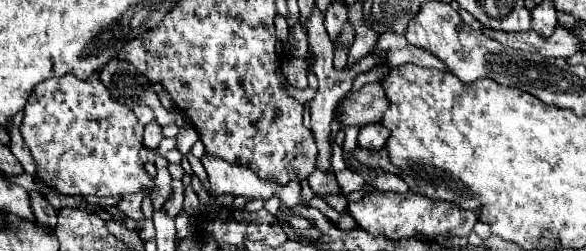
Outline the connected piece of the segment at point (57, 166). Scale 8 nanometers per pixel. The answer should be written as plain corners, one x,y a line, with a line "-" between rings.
93,73
85,81
65,75
61,79
47,79
45,83
39,83
27,99
21,135
37,165
37,179
47,187
57,189
61,195
109,197
131,195
139,189
155,187
153,177
147,175
137,153
137,147
143,147
143,125
127,105
111,97
99,79
99,73

